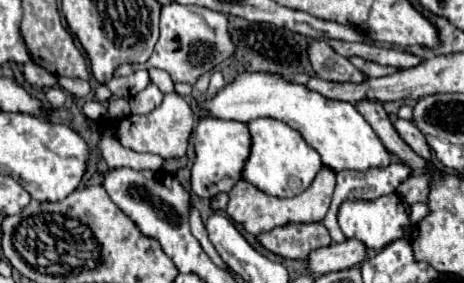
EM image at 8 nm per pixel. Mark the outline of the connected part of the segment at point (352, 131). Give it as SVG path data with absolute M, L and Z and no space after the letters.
M242 73L230 85L226 85L212 101L202 101L202 109L206 109L212 117L232 119L250 123L258 117L272 117L288 123L296 131L302 133L306 143L314 147L324 165L332 171L366 171L372 167L388 167L394 157L382 145L380 137L374 133L372 125L356 111L352 103L326 99L320 93L308 91L304 85L290 83L280 75L268 73Z

